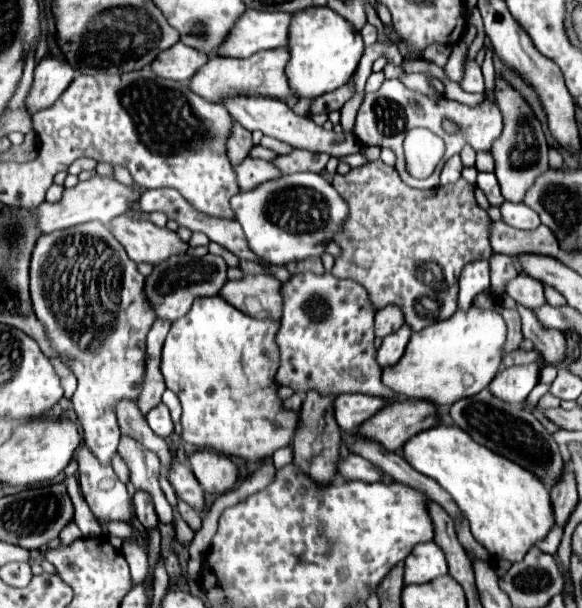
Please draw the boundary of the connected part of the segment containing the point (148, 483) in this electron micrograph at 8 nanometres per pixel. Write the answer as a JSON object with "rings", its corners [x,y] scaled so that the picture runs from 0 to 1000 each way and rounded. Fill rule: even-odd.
{"rings":[[[210,717],[206,734],[203,734],[203,747],[223,773],[223,793],[237,806],[251,806],[261,813],[271,855],[275,859],[299,859],[296,832],[289,829],[289,822],[275,803],[275,793],[271,793],[271,783],[278,780],[278,763],[275,763],[268,743],[258,743],[247,730],[230,724],[227,717]]]}

